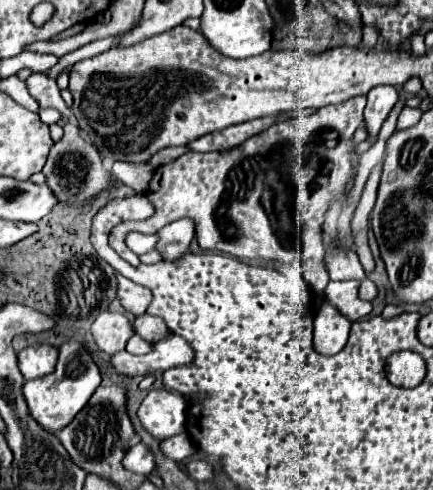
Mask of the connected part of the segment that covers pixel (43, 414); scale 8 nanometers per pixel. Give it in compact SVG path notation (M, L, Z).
M67 341L59 347L59 361L51 375L39 377L33 381L27 381L23 385L23 397L29 407L29 415L49 433L59 433L63 427L67 427L73 417L85 407L85 403L91 399L95 389L101 383L101 375L97 365L91 361L87 351L77 341Z

